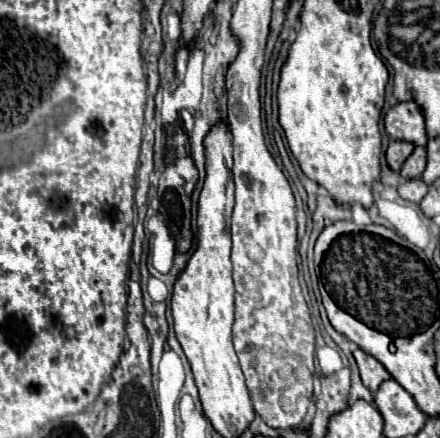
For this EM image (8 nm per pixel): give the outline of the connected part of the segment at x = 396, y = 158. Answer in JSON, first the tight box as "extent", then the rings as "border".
{"extent":[386,140,414,172],"border":[[[392,140],[388,150],[386,150],[386,162],[388,166],[394,170],[394,172],[400,172],[404,160],[412,154],[414,146],[410,142],[398,142],[398,140]]]}

